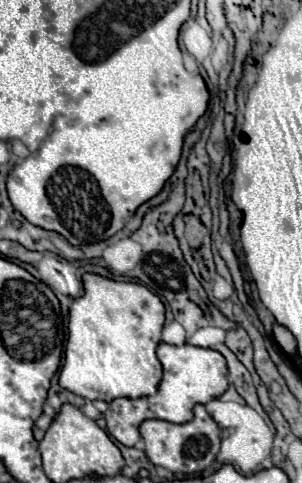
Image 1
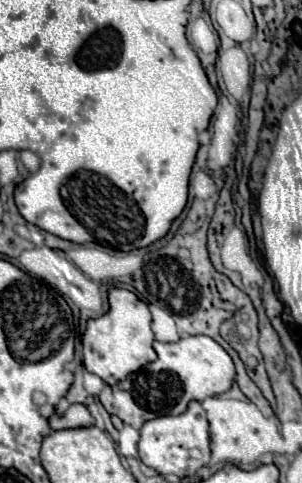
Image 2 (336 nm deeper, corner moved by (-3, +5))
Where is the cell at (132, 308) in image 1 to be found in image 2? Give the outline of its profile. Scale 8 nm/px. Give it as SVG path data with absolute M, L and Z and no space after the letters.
M127 289L109 291L109 313L103 317L87 321L87 331L83 335L83 363L85 369L99 375L105 383L115 385L123 381L129 373L139 371L143 365L157 359L151 343L155 341L151 331L149 307L137 299L135 293Z

